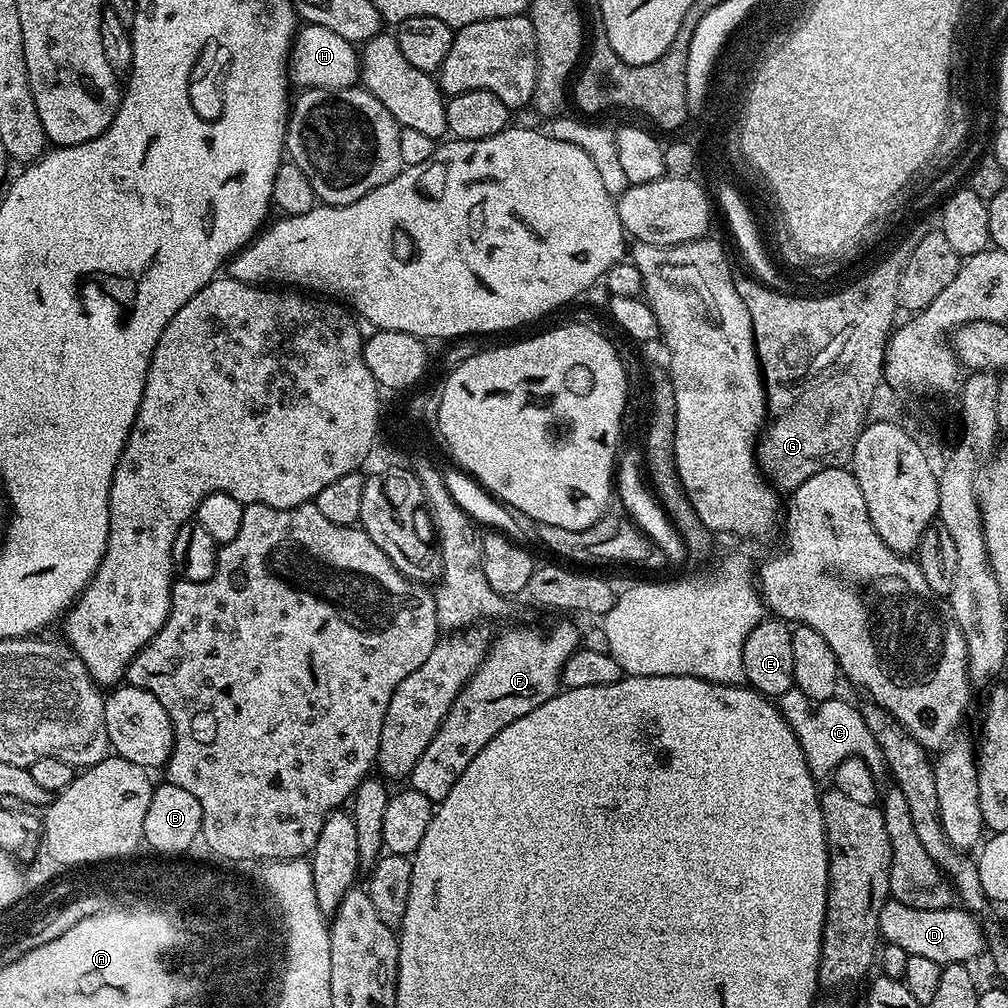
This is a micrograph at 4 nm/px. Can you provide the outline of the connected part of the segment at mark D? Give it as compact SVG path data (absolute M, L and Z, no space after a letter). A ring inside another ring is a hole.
M890 898L882 906L878 926L884 944L902 946L908 956L930 958L930 962L938 962L942 966L972 962L975 956L983 957L986 952L981 921L960 906L918 910Z

